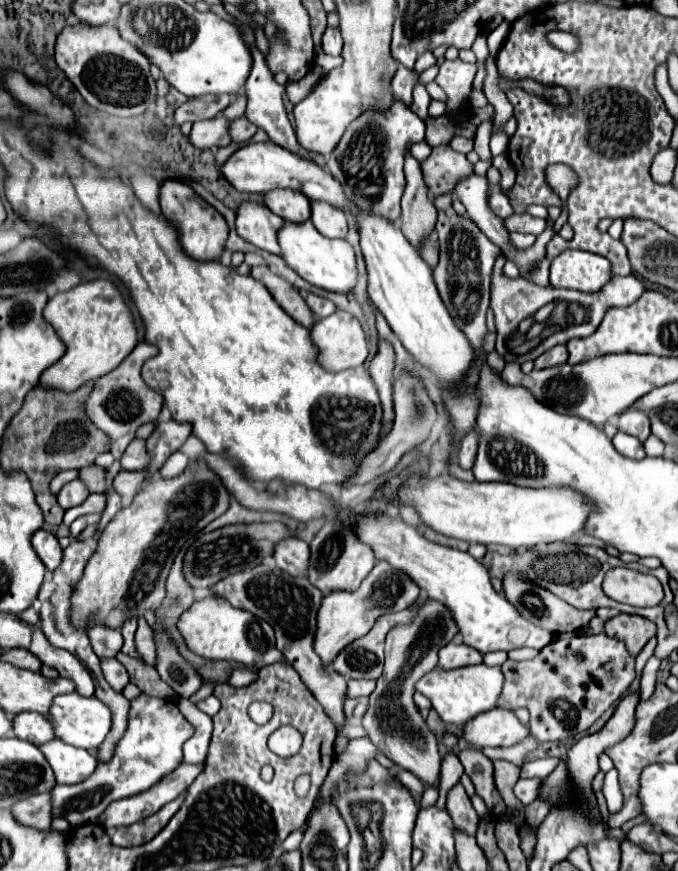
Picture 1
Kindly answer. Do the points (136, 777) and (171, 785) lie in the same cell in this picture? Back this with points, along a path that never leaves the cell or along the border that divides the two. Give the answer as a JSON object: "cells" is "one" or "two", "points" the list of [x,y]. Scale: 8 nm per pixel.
{"cells":"two","points":[[96,823],[98,816],[112,802],[148,791],[148,788],[159,783],[164,776],[173,772],[183,761]]}

